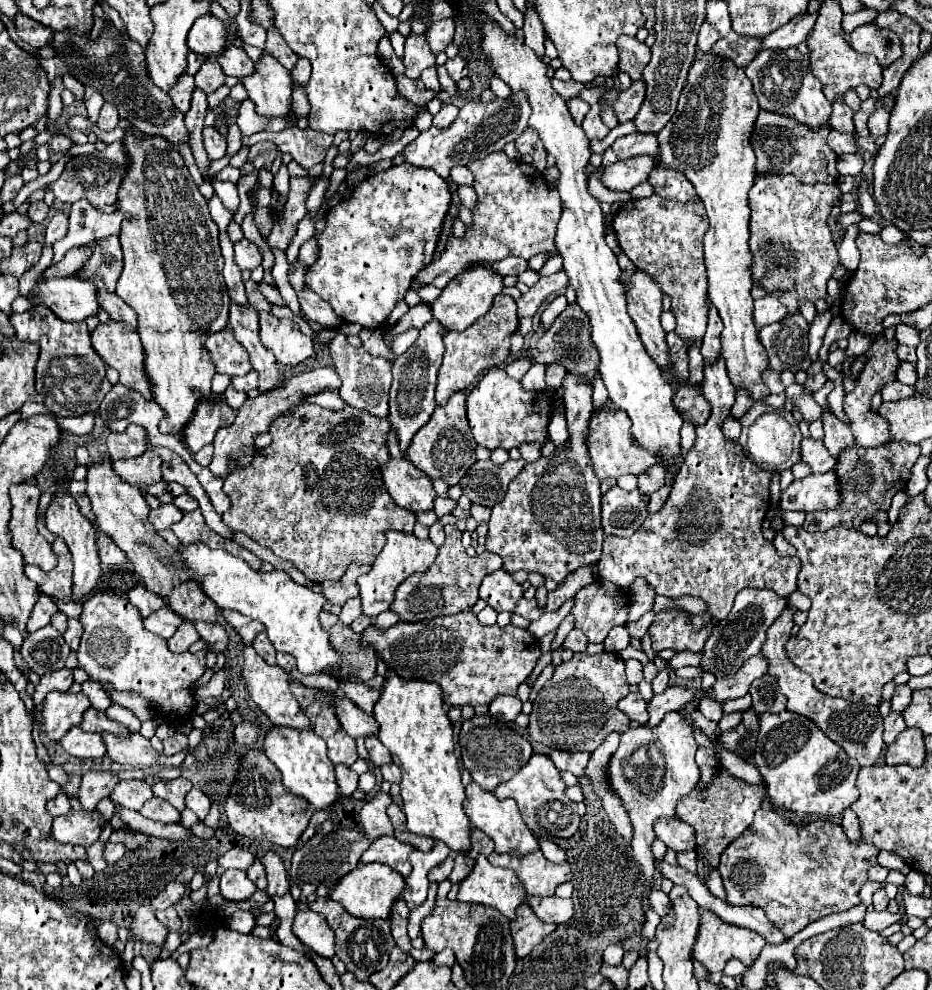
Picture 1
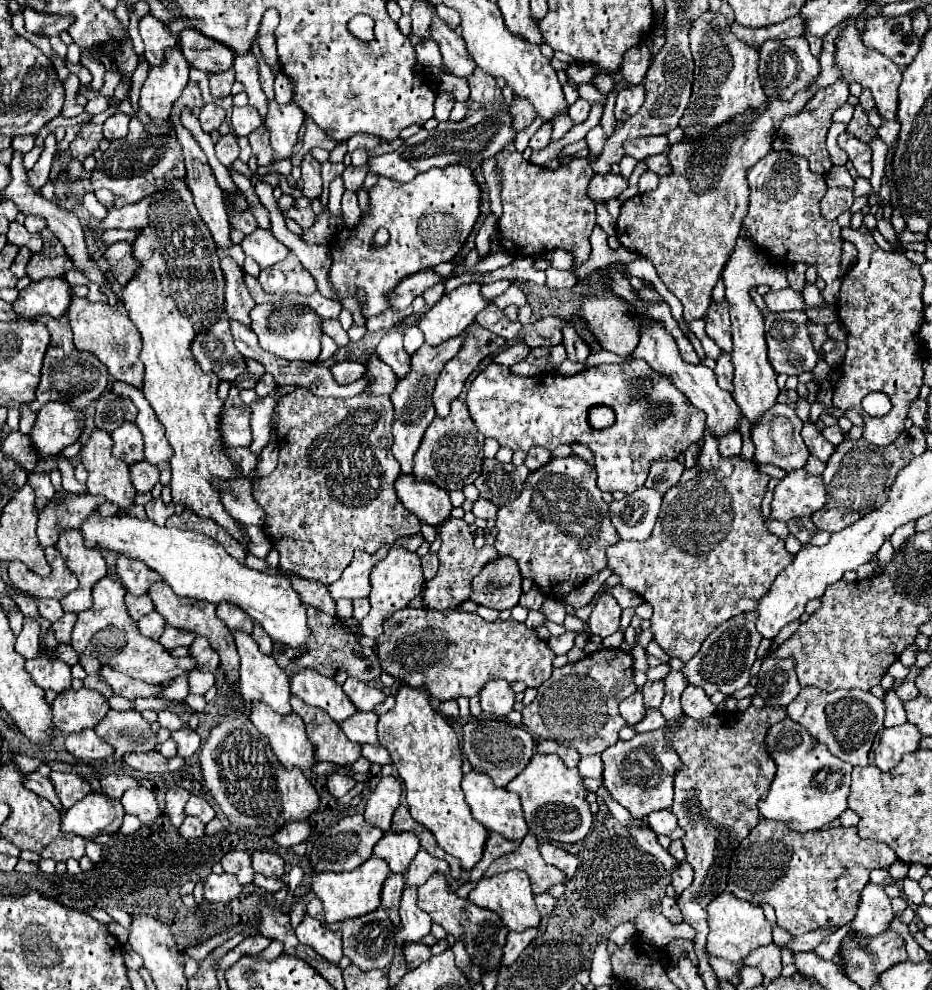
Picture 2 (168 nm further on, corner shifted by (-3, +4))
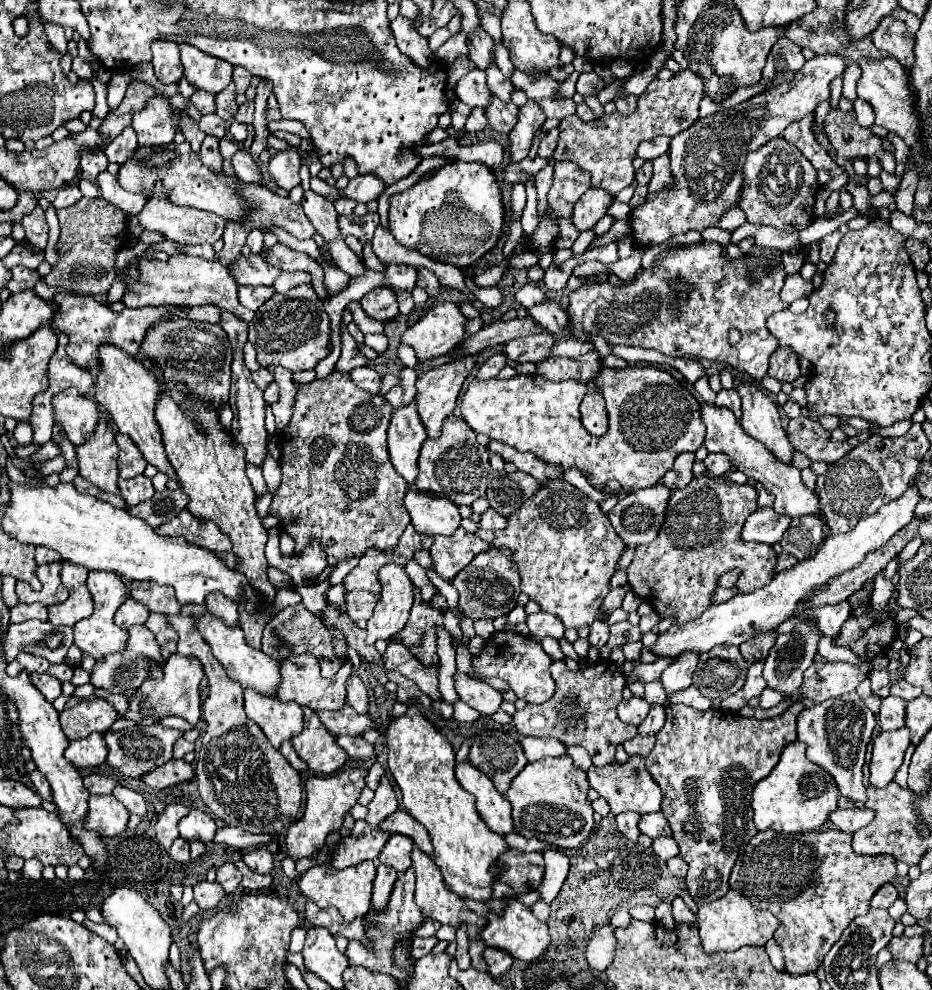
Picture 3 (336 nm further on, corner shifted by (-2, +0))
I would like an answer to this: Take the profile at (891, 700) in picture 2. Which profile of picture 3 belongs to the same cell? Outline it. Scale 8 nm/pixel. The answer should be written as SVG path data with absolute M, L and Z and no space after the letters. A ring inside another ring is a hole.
M888 696L882 700L878 712L878 724L882 730L898 730L904 726L904 714L906 714L906 702L902 698Z

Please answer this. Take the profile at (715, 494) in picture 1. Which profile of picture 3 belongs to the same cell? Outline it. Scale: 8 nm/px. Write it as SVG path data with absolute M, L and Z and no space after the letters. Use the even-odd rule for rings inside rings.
M706 474L694 476L686 488L674 490L658 538L648 546L636 546L634 560L626 568L632 592L652 604L662 620L676 618L678 624L686 624L712 606L714 590L720 588L718 580L728 570L740 570L734 586L740 594L766 586L776 574L776 552L772 546L740 540L742 524L758 508L756 500L756 488Z

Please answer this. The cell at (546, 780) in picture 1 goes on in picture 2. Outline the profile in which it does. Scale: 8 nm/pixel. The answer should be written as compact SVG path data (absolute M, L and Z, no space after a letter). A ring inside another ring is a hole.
M533 754L527 768L507 784L507 790L519 794L529 834L537 836L539 840L575 844L587 836L593 822L587 802L589 790L583 786L583 778L579 776L577 768L567 768L559 756Z

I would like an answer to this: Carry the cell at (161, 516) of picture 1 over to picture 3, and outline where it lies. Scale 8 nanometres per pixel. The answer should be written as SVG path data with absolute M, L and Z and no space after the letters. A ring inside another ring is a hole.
M164 490L164 492L156 492L152 498L140 502L138 506L132 506L132 510L128 512L136 518L142 518L152 528L158 528L160 524L176 518L186 508L186 504L188 502L182 490L174 490L174 492Z

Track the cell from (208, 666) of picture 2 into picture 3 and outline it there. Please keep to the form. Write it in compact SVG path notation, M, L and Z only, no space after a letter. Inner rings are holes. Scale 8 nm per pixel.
M172 654L164 664L164 678L160 682L144 682L140 686L140 694L136 694L130 700L126 718L132 718L142 726L150 726L150 724L158 724L164 716L174 714L174 716L182 716L192 726L196 726L200 720L198 684L202 678L204 678L204 668L202 668L202 662L198 662L198 658Z

